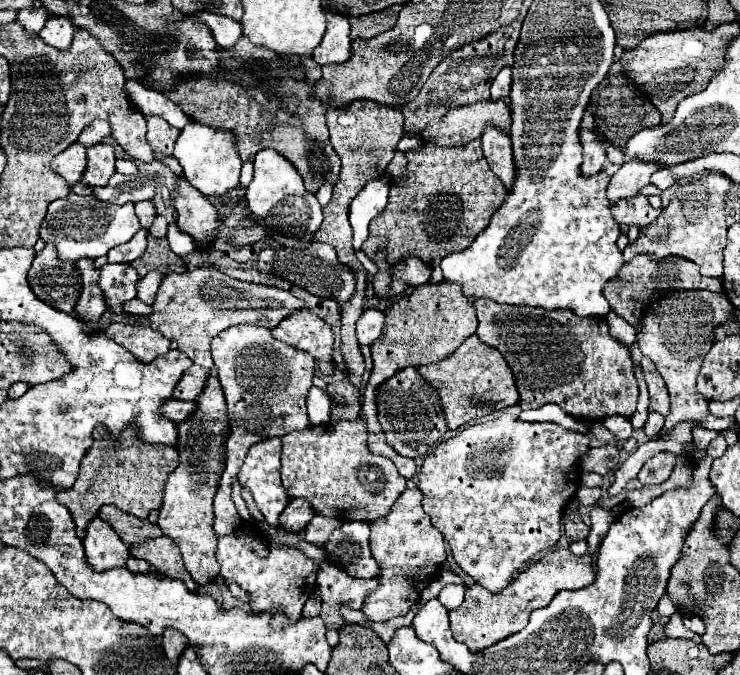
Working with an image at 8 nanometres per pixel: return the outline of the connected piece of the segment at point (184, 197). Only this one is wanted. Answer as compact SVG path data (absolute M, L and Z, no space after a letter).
M176 176L176 190L174 190L174 208L178 212L178 226L186 234L190 234L196 244L212 244L220 230L218 214L214 204L196 190L188 178Z

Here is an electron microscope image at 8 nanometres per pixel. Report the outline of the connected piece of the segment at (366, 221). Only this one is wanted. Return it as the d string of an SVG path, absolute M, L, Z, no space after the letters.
M386 176L368 182L350 204L350 224L354 230L354 250L362 250L368 226L386 208L390 180Z

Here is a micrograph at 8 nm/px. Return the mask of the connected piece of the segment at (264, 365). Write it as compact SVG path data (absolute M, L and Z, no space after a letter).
M238 324L220 332L212 340L212 358L230 412L226 470L220 478L220 486L214 496L214 532L218 536L228 536L240 528L240 516L232 502L232 482L238 476L248 448L260 440L308 428L306 394L312 388L314 358L308 352L296 350L280 340L274 340L268 328L256 324Z

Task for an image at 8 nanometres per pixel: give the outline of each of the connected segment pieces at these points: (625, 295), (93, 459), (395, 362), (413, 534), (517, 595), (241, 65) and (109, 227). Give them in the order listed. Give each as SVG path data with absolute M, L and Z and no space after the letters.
M638 254L634 256L628 264L622 266L620 274L614 278L614 282L608 282L604 288L606 300L610 302L610 308L622 316L630 326L640 328L640 322L644 318L644 312L654 304L656 300L662 298L662 294L672 292L672 290L712 290L712 292L722 292L722 280L720 278L706 278L698 272L698 266L692 260L678 258L678 256L668 256L662 260L656 260L648 254Z
M104 430L96 434L96 442L92 450L84 456L80 464L80 474L76 484L68 490L56 492L56 500L64 504L76 524L78 538L86 536L88 524L98 516L100 506L104 504L120 508L140 518L148 518L152 510L160 510L162 506L162 490L168 472L176 468L178 454L172 446L164 444L144 444L136 438L134 430L126 430L120 442L112 442L112 438L104 436Z
M442 282L442 284L422 284L412 290L412 294L404 294L400 300L396 300L388 314L386 314L386 330L384 338L376 340L372 344L372 358L374 358L374 370L370 374L366 392L364 392L364 402L362 402L362 414L366 418L366 428L368 428L368 448L378 454L390 458L400 476L406 480L414 478L416 474L416 464L410 458L404 458L396 454L386 444L384 432L380 430L378 416L376 416L376 386L384 380L388 380L396 370L402 370L406 366L418 366L418 364L434 364L444 360L448 354L452 354L460 342L464 342L468 336L476 332L478 320L476 320L476 310L468 302L468 298L462 294L462 288L458 284Z
M418 488L404 490L390 514L370 524L370 548L372 556L380 562L380 586L368 594L362 612L372 622L388 622L390 618L404 616L414 606L420 592L430 584L426 580L434 580L440 572L440 564L446 560L444 536L432 526L422 508L422 498L424 494Z
M560 548L554 550L554 552L548 552L540 562L536 562L536 564L528 566L524 572L520 572L520 574L510 582L510 586L504 588L500 594L488 594L488 590L480 588L478 584L470 586L470 588L466 590L466 598L464 598L462 606L456 608L456 610L450 610L450 630L452 630L454 640L466 644L472 652L478 652L478 650L488 648L492 642L498 642L498 640L502 640L502 638L506 638L506 636L510 636L510 634L520 632L520 630L528 624L530 612L536 610L536 608L548 606L550 600L556 596L556 592L568 590L568 588L570 588L570 590L572 590L572 588L584 588L584 586L592 584L592 582L594 582L594 572L592 572L592 564L590 564L590 562L592 562L590 554L578 558L578 556L574 555L569 549Z
M240 38L232 48L220 48L220 74L218 76L188 76L182 78L166 96L182 108L182 112L198 122L212 126L216 130L232 132L236 138L238 154L244 162L254 160L256 152L262 148L274 148L284 158L288 158L304 180L310 194L326 182L336 184L340 172L340 158L328 140L326 110L320 100L310 98L310 90L316 80L320 80L320 66L304 56L296 62L308 66L308 78L304 82L292 82L284 70L280 70L278 58L292 58L286 54L276 54L268 48L258 48Z
M70 192L66 198L50 202L48 212L38 228L38 238L44 244L52 242L62 262L78 262L82 258L96 260L100 256L106 256L110 248L128 242L138 230L140 222L134 212L134 204L116 206L92 198L92 194L80 196Z

